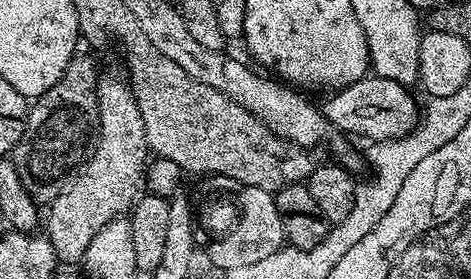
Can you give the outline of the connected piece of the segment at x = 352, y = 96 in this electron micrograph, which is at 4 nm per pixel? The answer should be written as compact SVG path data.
M367 75L361 77L356 83L345 85L343 89L333 90L326 102L321 102L322 113L330 121L331 126L339 134L351 135L355 133L358 137L367 137L367 142L391 141L407 137L408 134L417 127L420 120L420 105L414 102L414 97L410 94L411 90L407 86L396 83L392 79L384 79L377 75Z

